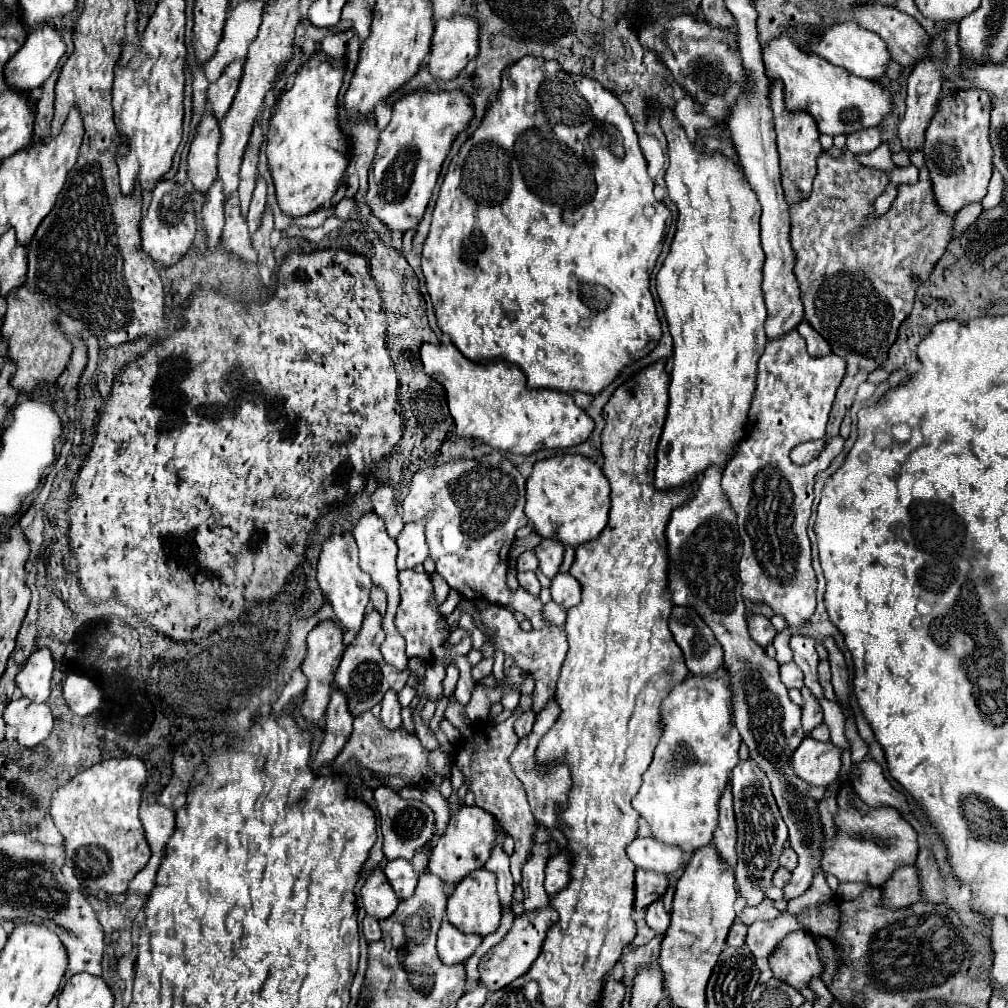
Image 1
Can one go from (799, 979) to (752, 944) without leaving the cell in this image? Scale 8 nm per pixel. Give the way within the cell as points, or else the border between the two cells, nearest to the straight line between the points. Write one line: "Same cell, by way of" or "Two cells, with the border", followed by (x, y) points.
Two cells, with the border (768, 958), (774, 954), (775, 947), (788, 934), (791, 934), (793, 931), (802, 930)

